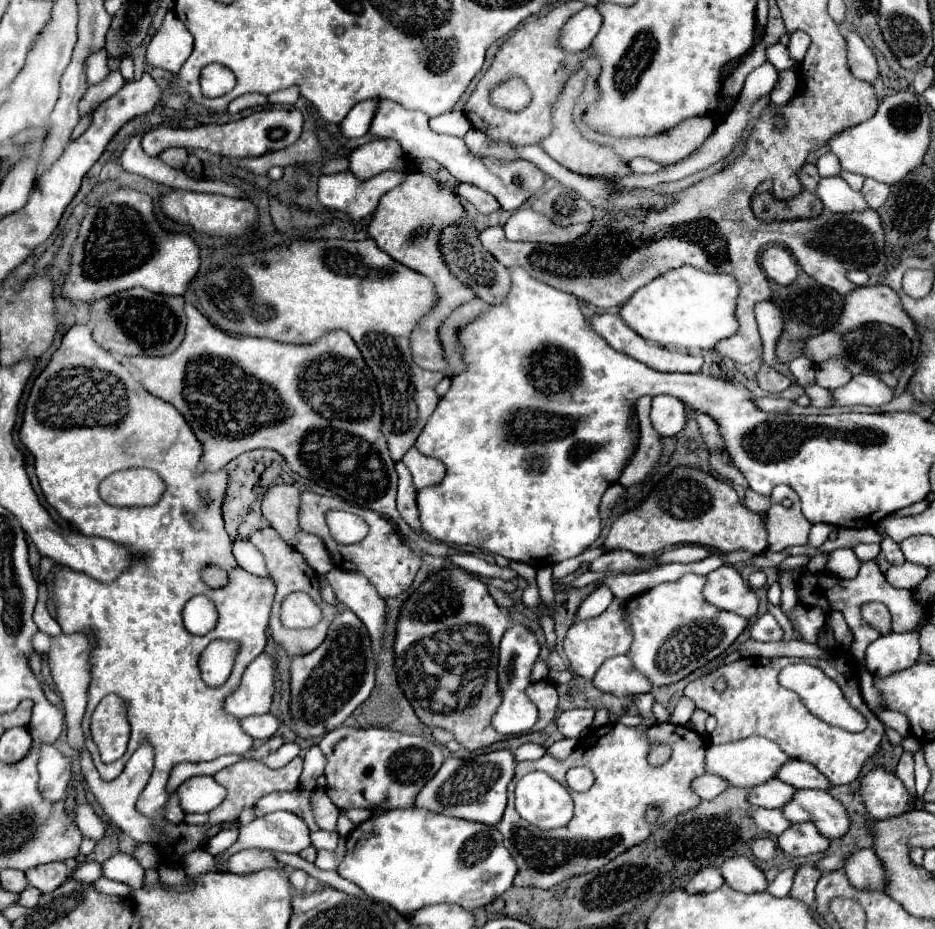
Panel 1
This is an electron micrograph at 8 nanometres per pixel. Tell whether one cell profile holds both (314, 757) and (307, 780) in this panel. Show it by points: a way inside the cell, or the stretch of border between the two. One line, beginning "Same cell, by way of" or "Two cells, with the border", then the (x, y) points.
Same cell, by way of (309, 769)

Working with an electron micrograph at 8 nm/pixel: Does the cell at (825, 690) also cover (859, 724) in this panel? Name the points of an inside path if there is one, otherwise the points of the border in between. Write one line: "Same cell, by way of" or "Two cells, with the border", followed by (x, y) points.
Same cell, by way of (836, 712)

